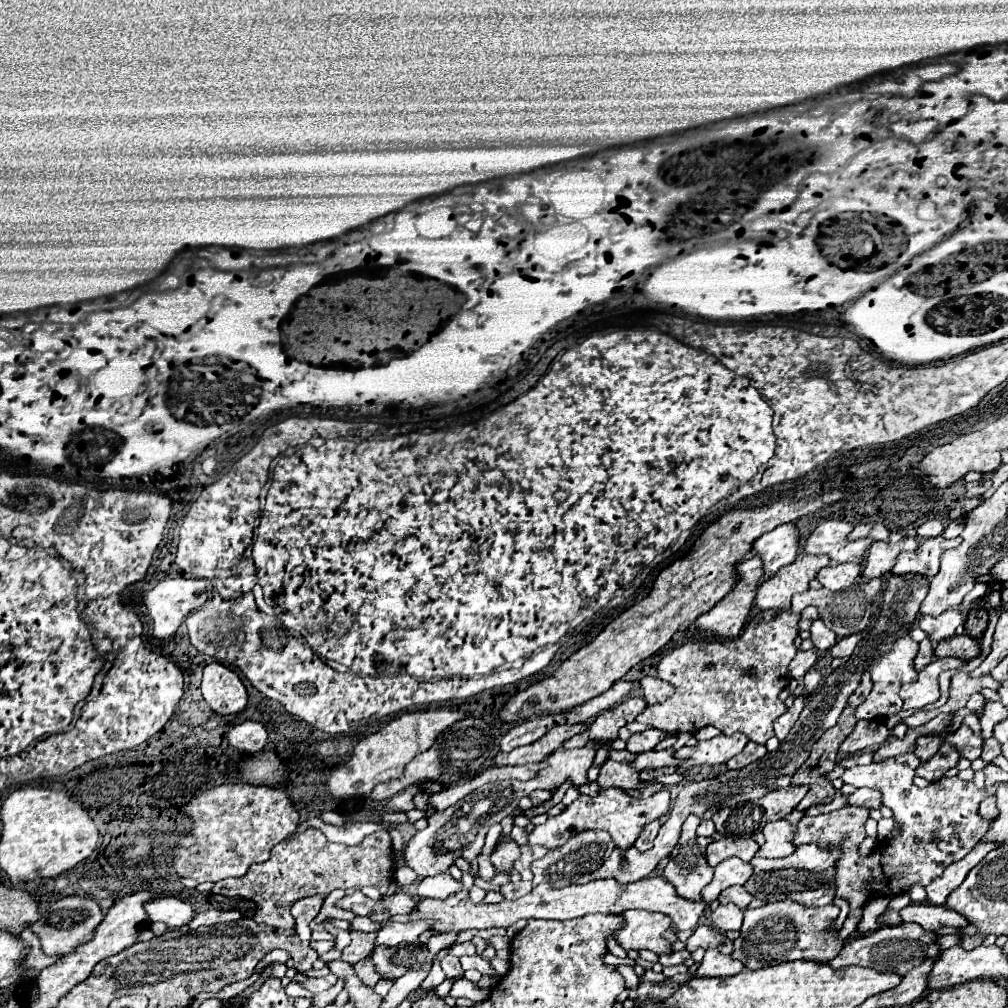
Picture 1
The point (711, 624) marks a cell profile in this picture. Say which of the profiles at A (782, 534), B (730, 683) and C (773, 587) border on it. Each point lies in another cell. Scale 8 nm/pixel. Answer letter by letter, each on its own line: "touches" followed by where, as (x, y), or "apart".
A: touches (761, 563)
B: touches (726, 638)
C: touches (756, 591)

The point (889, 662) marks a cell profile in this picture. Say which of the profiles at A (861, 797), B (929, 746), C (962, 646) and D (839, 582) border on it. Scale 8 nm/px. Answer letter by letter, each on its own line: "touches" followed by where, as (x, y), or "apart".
A: apart
B: apart
C: apart
D: apart

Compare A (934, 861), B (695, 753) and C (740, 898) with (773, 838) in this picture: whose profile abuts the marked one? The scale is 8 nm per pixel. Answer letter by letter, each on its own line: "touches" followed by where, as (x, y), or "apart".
A: touches (793, 836)
B: apart
C: apart

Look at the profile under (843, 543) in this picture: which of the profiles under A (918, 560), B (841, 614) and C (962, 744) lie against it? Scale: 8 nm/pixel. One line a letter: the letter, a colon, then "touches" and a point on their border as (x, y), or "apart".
A: apart
B: apart
C: apart

